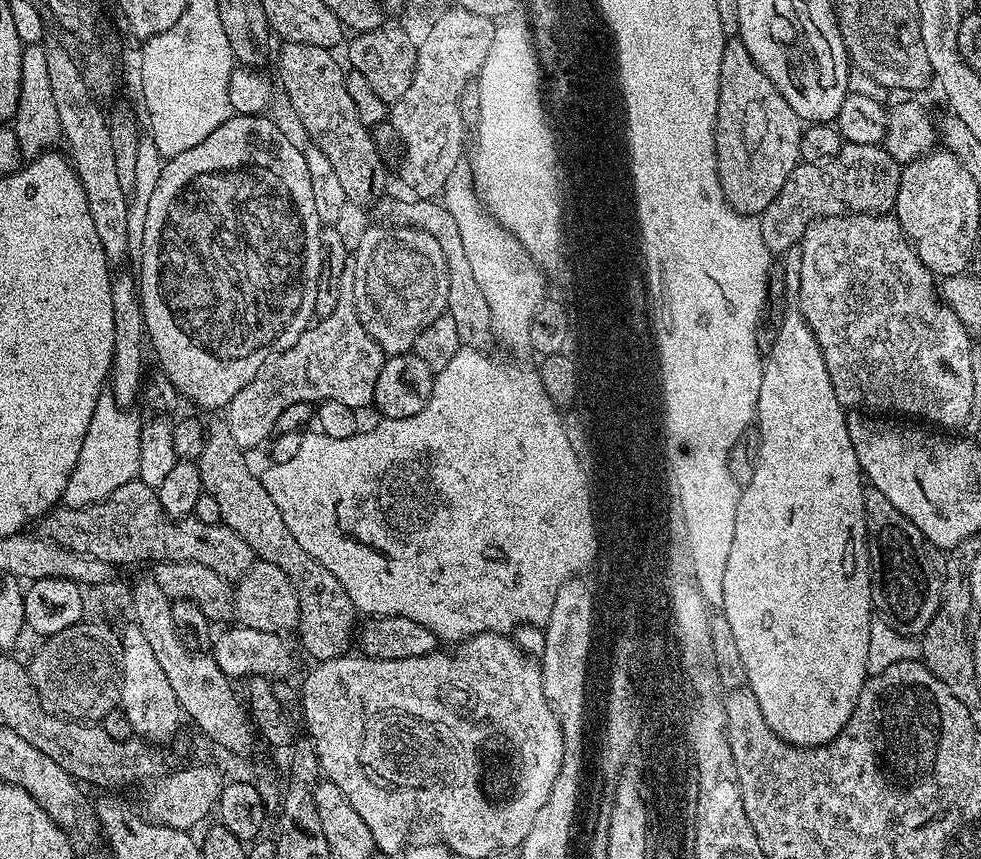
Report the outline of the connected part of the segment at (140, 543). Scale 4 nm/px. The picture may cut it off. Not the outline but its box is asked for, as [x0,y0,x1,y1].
[40,478,256,582]

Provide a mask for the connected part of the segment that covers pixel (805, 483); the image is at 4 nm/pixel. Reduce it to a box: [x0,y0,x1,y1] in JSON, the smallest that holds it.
[722,310,874,746]

